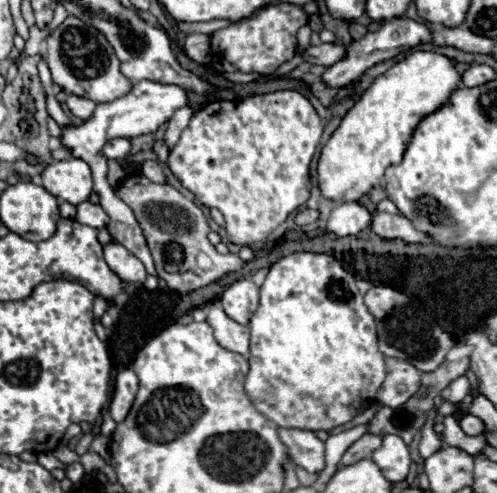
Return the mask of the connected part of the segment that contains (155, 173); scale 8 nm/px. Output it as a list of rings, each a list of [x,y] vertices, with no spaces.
[[[146,160],[146,162],[143,162],[141,165],[141,173],[146,178],[150,178],[152,182],[156,182],[156,184],[166,184],[166,174],[164,174],[162,166],[156,161]]]

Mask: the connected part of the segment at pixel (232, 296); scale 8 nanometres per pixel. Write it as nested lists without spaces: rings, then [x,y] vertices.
[[[242,278],[224,290],[220,302],[232,320],[238,324],[248,324],[258,308],[258,286],[252,284],[252,280]]]

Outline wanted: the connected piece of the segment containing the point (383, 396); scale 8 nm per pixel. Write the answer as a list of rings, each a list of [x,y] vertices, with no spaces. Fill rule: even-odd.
[[[386,358],[386,380],[378,390],[378,402],[390,408],[402,406],[408,398],[412,398],[420,388],[422,372],[412,364],[396,358]]]

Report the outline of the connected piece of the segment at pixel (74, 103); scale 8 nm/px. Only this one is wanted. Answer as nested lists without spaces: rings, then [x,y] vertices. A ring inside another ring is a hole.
[[[68,94],[66,106],[68,106],[68,110],[70,110],[74,116],[78,116],[78,118],[82,118],[82,120],[90,118],[92,112],[94,112],[94,102],[92,102],[92,100],[80,98],[80,96],[74,96],[74,94]]]

